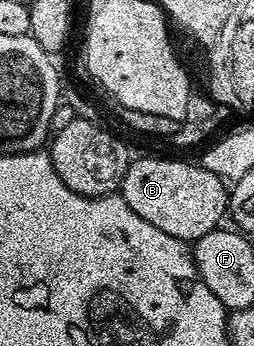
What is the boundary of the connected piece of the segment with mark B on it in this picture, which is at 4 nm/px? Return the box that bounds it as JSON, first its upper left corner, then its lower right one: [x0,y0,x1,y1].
[118,157,229,243]

